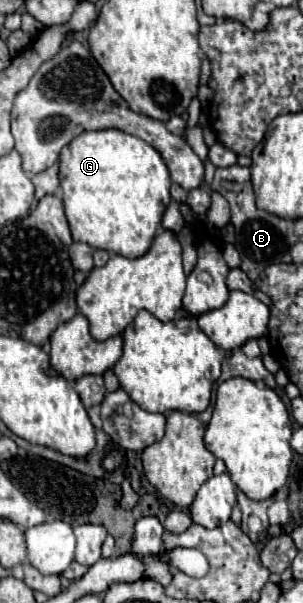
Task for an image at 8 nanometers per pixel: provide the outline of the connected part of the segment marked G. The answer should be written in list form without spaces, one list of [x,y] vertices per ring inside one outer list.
[[[119,129],[83,131],[69,145],[65,145],[59,155],[59,181],[73,241],[83,241],[91,247],[113,251],[125,257],[141,257],[151,247],[163,213],[171,203],[171,175],[161,153],[147,141]]]

